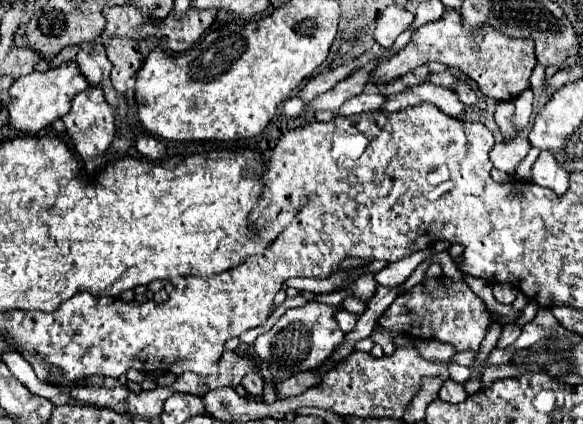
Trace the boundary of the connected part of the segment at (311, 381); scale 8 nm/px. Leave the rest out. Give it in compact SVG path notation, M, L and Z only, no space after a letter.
M306 371L306 373L298 373L298 375L292 375L288 379L284 379L282 383L276 383L276 395L278 397L292 397L292 395L300 395L304 393L306 389L318 385L320 379L314 375L314 371Z

